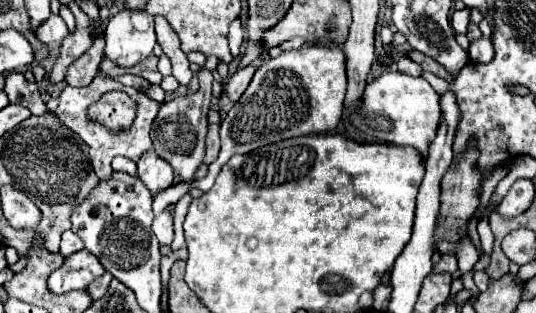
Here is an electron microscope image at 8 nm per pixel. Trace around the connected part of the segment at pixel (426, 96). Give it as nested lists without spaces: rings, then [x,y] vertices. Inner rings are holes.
[[[383,73],[371,83],[367,83],[361,105],[357,109],[345,111],[349,125],[357,131],[373,137],[377,141],[409,145],[419,149],[423,155],[427,153],[429,141],[433,141],[433,133],[437,131],[437,121],[441,117],[441,107],[437,101],[435,89],[423,81],[423,77],[409,77],[403,73]]]

